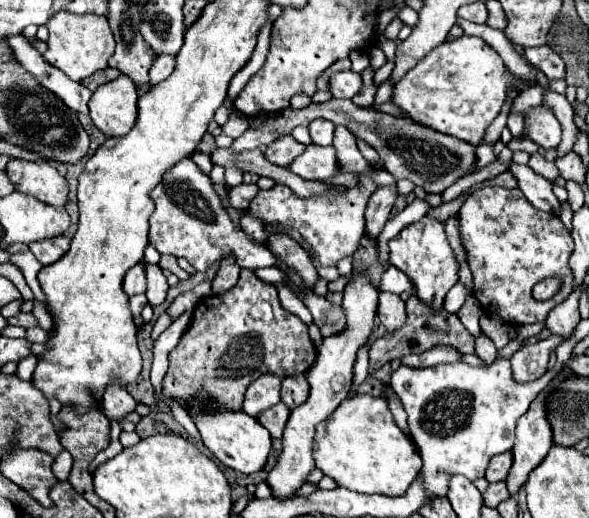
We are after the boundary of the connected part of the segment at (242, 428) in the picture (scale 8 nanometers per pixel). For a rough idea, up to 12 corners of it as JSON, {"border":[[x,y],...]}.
{"border":[[210,393],[190,397],[202,443],[228,467],[256,473],[270,433]]}

